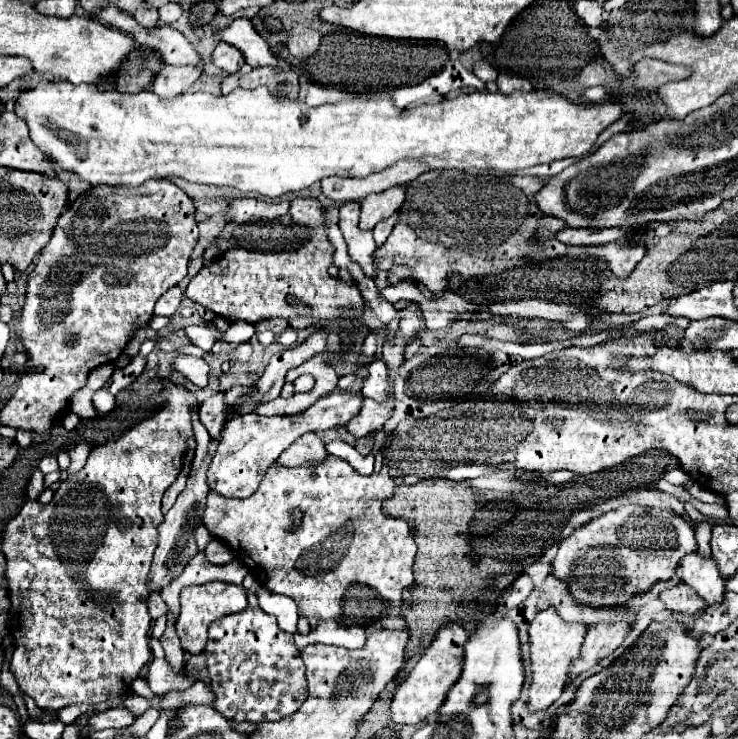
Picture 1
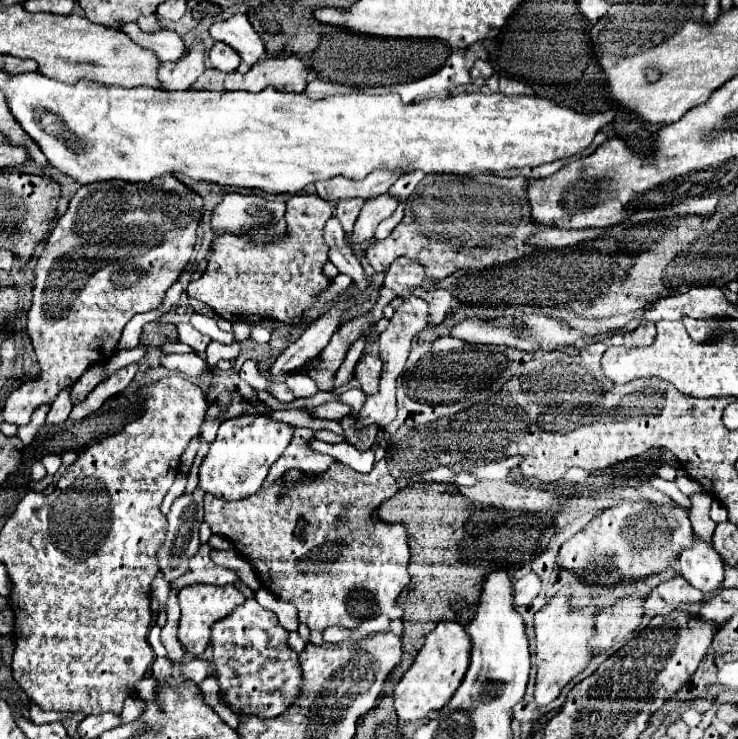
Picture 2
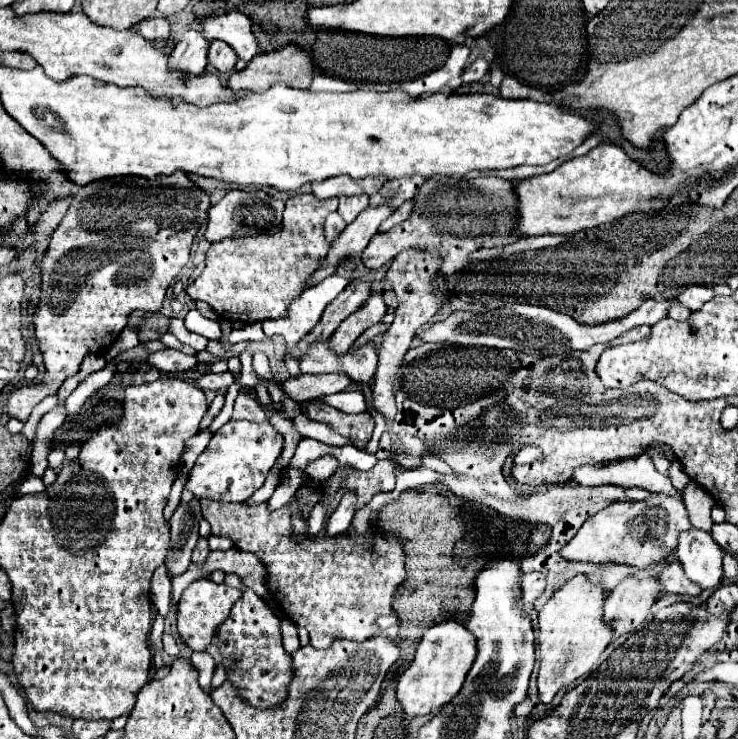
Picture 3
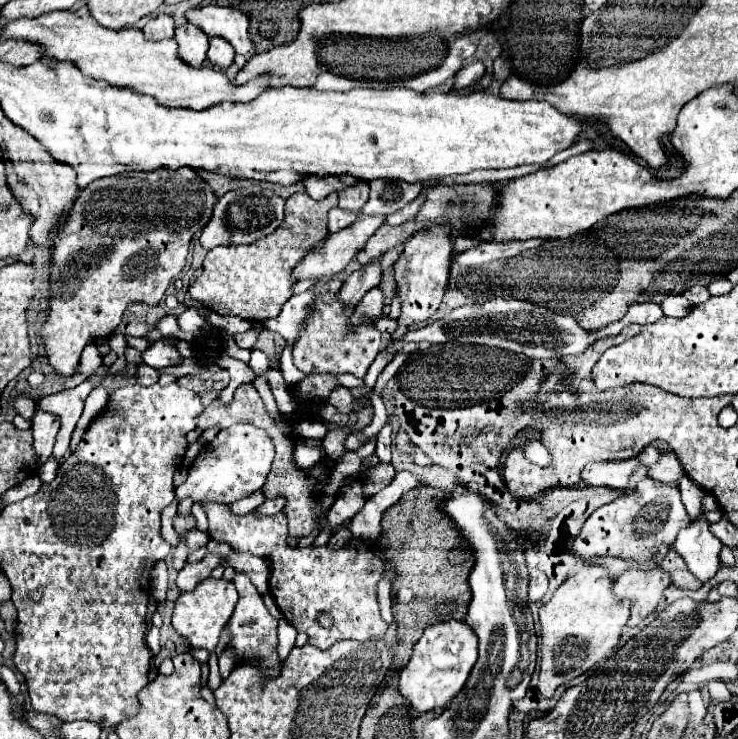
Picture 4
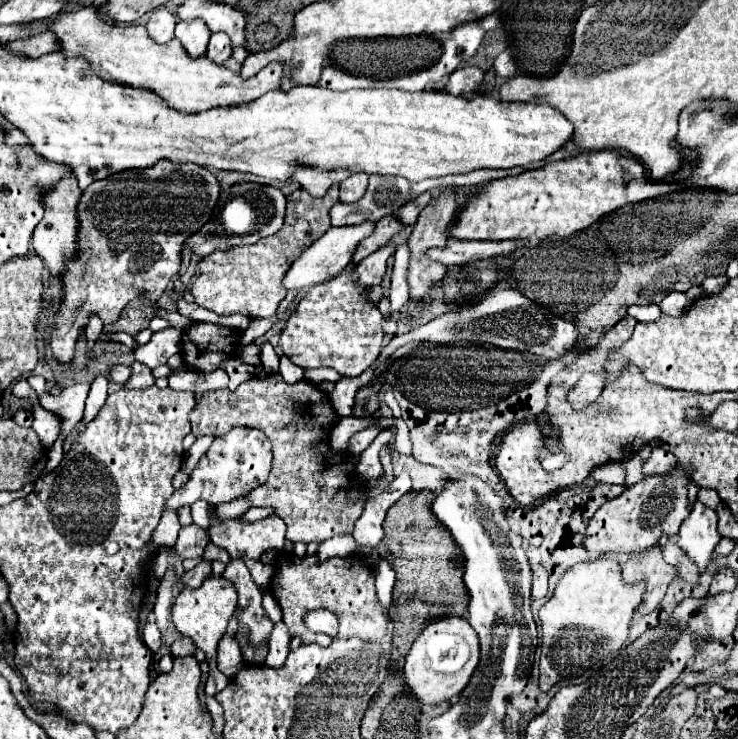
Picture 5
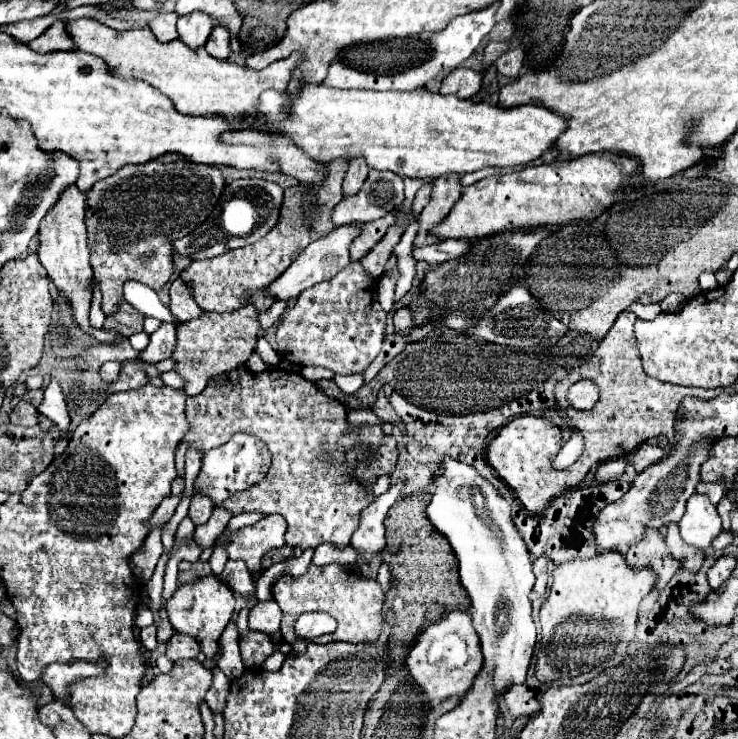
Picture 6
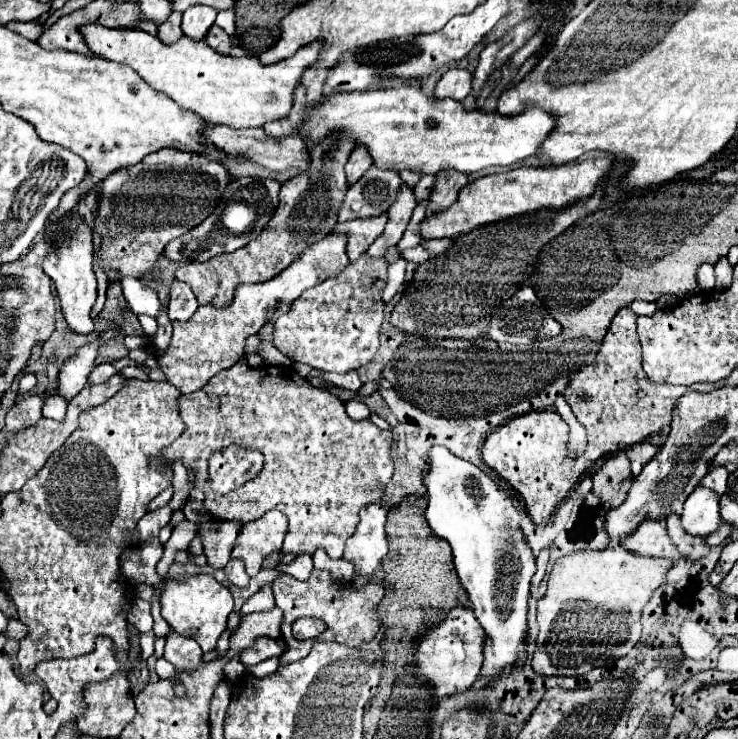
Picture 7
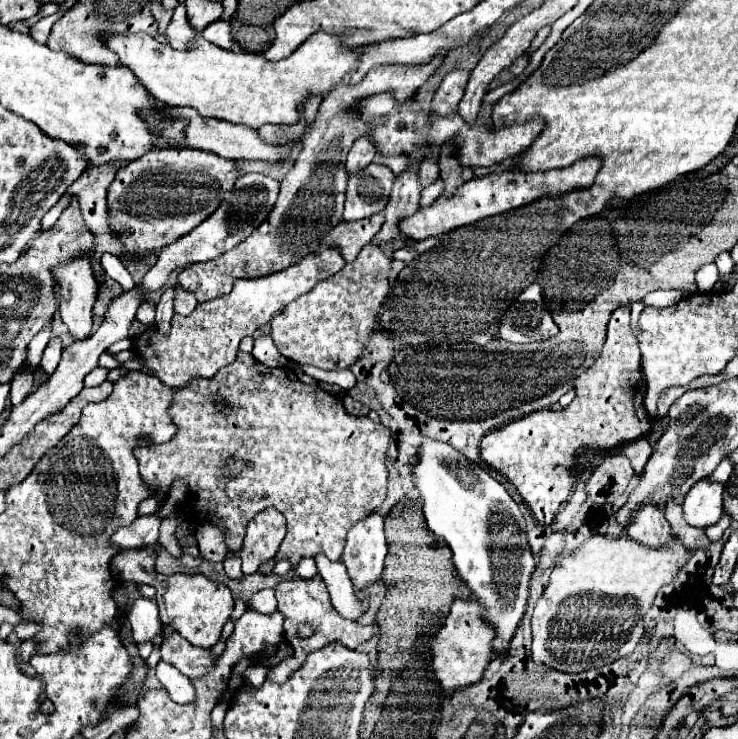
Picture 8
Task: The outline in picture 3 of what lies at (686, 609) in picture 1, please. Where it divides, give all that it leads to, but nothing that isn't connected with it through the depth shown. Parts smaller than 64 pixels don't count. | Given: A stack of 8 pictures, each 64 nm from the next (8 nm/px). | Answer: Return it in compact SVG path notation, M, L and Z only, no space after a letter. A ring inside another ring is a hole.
M672 558L672 562L668 562L664 566L660 580L664 584L664 592L668 592L668 594L698 596L702 592L702 588L698 584L692 584L692 580L688 580L688 576L684 576L684 568L680 568L680 562L676 558Z

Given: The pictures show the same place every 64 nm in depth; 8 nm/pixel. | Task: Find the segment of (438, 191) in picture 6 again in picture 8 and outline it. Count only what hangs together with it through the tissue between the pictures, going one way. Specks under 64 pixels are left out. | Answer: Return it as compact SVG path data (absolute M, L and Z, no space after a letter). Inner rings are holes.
M446 144L444 146L444 156L440 156L440 160L438 160L440 176L446 182L446 186L444 186L444 194L446 196L452 196L456 186L460 186L462 182L466 182L466 180L470 180L474 176L474 170L472 168L464 168L462 164L458 164L456 156L452 156L450 152L452 152L452 144Z

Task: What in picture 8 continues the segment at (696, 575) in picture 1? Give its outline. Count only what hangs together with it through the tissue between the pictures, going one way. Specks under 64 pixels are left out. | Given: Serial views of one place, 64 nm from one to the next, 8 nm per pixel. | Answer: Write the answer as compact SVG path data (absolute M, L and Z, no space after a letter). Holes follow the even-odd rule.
M710 478L698 480L684 500L684 518L690 526L706 528L716 524L722 514L722 482L712 482Z

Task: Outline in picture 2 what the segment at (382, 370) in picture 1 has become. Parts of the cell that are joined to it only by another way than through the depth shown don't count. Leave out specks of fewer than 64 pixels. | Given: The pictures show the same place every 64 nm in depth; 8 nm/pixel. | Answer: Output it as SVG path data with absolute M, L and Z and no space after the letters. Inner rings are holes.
M364 354L356 366L354 366L354 378L360 382L362 390L366 394L376 394L378 392L378 378L380 378L382 362L374 354Z

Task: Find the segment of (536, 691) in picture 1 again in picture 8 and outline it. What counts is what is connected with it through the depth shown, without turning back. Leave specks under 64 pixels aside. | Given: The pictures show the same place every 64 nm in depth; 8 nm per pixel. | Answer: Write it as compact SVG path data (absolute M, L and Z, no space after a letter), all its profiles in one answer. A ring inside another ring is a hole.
M626 534L618 538L590 536L584 546L556 564L550 584L534 608L532 660L560 672L578 674L632 654L644 634L642 614L650 610L658 588L676 580L682 568L680 560L688 558L690 550L676 538L660 548L648 548Z

